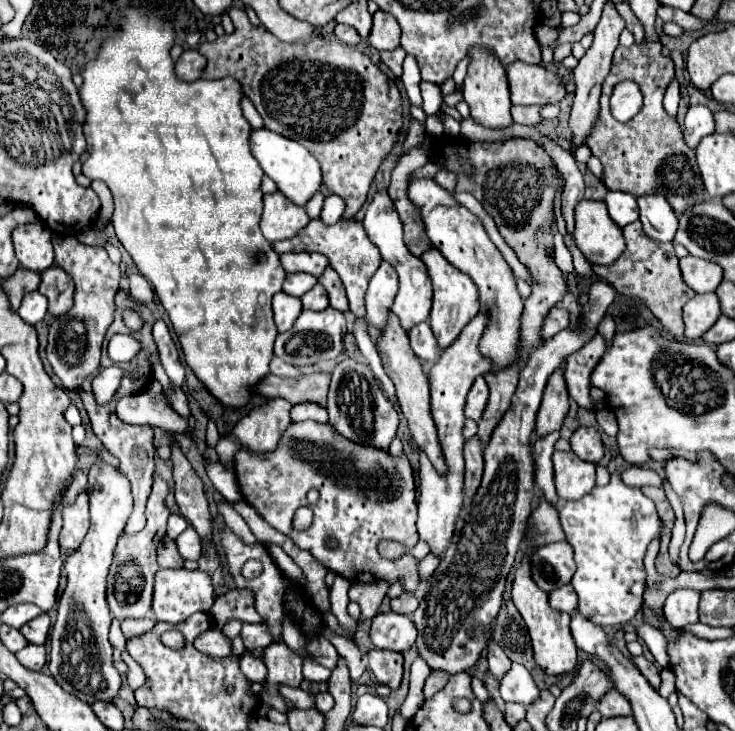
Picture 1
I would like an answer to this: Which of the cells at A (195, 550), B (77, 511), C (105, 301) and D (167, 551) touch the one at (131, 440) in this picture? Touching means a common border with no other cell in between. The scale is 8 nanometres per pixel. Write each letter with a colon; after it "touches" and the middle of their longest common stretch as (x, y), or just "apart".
A: apart
B: apart
C: touches (82, 382)
D: apart

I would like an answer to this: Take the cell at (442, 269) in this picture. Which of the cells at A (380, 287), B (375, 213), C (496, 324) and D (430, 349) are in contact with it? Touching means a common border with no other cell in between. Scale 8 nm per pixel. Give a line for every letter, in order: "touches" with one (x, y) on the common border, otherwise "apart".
A: apart
B: touches (431, 284)
C: touches (459, 270)
D: touches (435, 336)

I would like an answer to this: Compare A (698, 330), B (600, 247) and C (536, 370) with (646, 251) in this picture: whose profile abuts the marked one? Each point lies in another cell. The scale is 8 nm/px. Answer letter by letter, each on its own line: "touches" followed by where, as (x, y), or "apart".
A: touches (682, 316)
B: touches (619, 255)
C: touches (608, 283)

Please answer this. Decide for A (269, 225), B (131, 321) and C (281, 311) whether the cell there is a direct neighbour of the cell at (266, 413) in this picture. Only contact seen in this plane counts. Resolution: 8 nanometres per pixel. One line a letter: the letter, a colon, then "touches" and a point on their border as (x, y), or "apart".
A: apart
B: apart
C: apart

